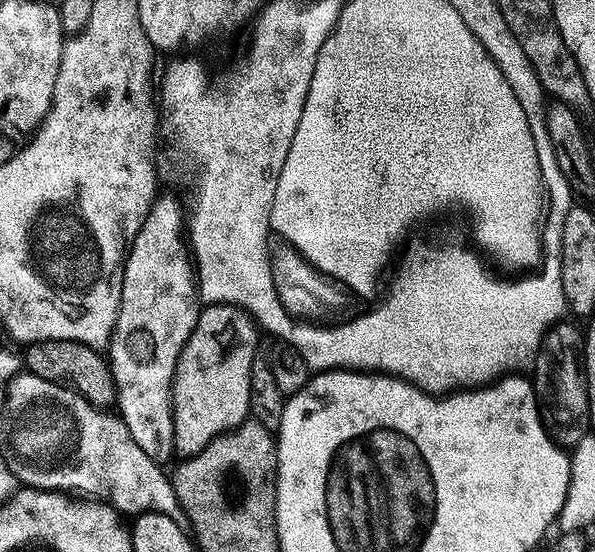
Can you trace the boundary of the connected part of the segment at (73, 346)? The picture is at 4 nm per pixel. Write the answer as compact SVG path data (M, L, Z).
M50 339L47 343L32 343L25 348L24 367L29 374L44 377L44 381L60 383L78 392L99 409L115 406L118 390L110 372L107 356L101 350L75 339Z

